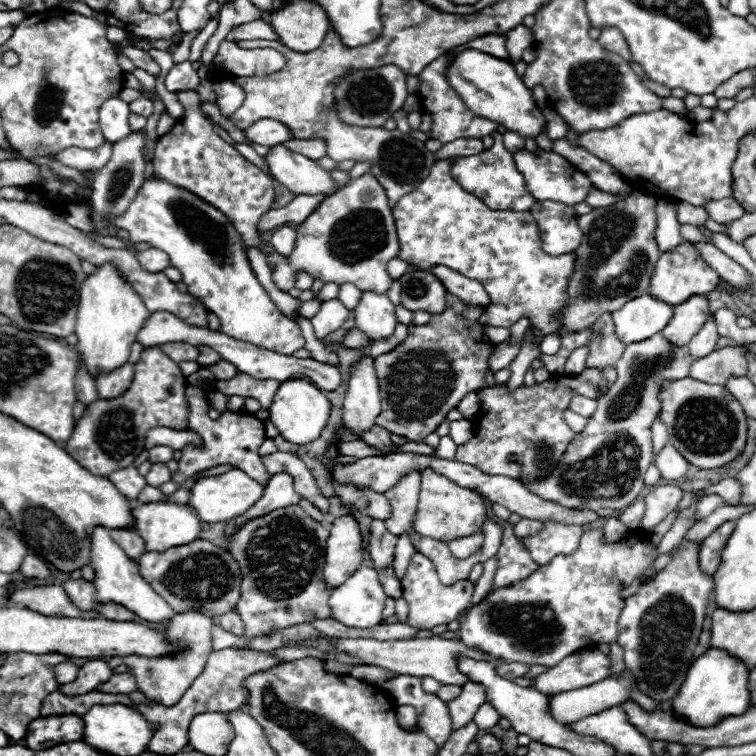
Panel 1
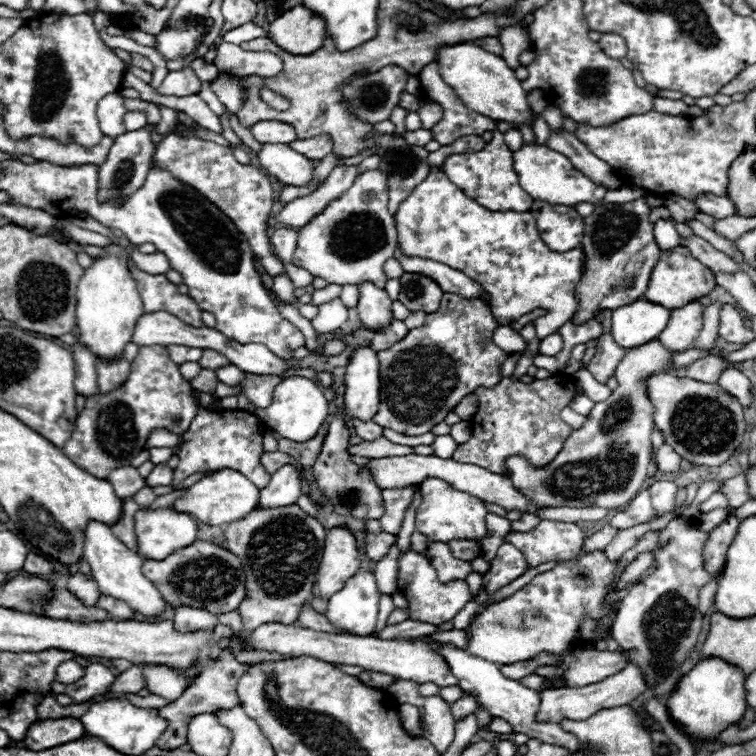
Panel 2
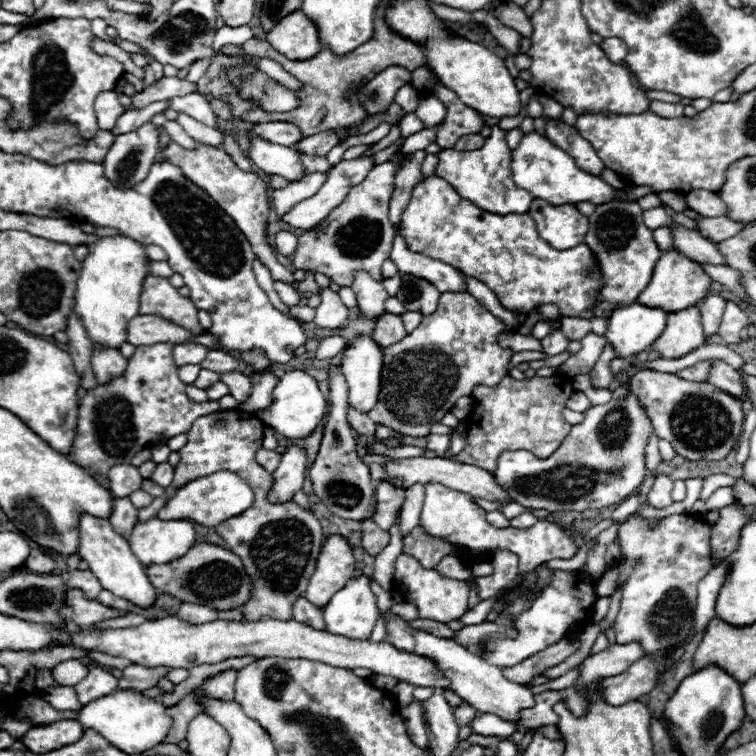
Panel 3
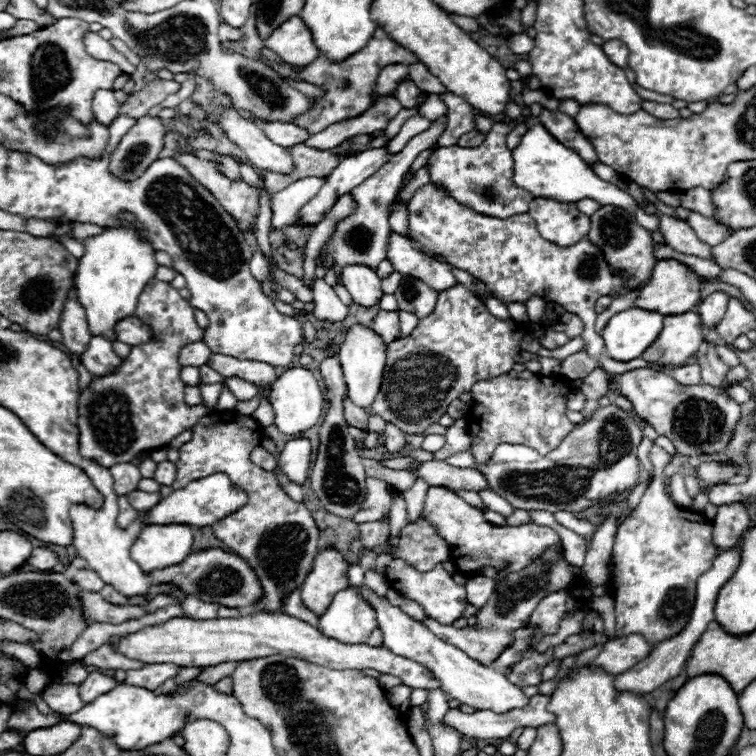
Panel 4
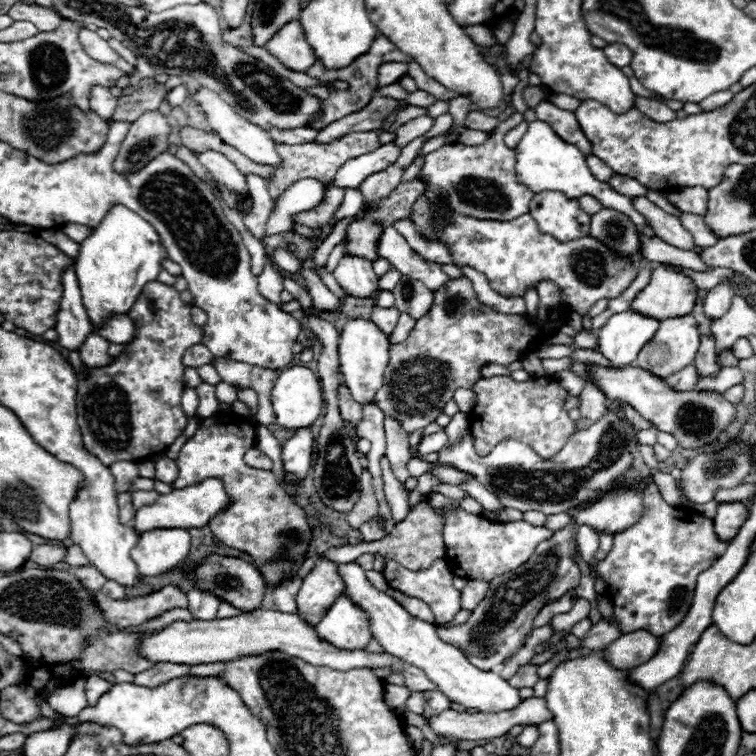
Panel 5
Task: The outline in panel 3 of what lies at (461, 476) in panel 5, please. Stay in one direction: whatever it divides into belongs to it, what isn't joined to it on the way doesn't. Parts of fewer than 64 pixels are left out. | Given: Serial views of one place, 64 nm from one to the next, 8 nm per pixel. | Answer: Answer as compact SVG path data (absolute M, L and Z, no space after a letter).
M404 458L404 460L396 460L392 464L384 464L384 468L388 470L388 474L404 478L404 488L408 488L416 482L424 482L424 484L440 482L440 484L452 488L452 490L460 490L460 492L466 492L470 496L478 496L478 498L484 498L484 500L512 502L506 496L506 492L502 490L502 486L498 486L494 482L492 472L482 470L478 466L472 466L472 464L458 464L458 462L452 462L452 460L446 460L446 458Z

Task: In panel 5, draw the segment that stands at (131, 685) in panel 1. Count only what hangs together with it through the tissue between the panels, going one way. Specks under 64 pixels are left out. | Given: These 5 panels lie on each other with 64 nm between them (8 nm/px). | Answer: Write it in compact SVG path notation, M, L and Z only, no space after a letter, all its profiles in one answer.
M156 662L150 670L144 670L140 674L136 674L134 684L138 686L146 686L146 688L154 688L162 682L168 682L172 678L180 678L186 676L190 670L188 664L172 664L172 662Z

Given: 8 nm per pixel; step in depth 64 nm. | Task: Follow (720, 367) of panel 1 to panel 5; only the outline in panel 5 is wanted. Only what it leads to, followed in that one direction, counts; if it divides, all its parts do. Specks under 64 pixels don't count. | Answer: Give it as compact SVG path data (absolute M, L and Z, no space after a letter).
M688 366L688 368L680 370L678 374L670 376L666 382L668 382L668 386L672 386L678 392L686 392L686 390L692 390L692 386L696 384L696 380L698 380L696 368L694 366Z

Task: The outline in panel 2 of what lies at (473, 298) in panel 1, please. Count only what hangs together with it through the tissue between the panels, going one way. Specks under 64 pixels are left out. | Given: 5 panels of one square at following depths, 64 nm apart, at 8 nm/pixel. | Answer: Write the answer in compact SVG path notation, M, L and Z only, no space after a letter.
M400 248L396 250L394 258L400 262L404 272L416 270L418 274L428 274L428 278L432 278L442 288L442 292L456 292L464 298L480 298L480 284L470 280L460 270L454 270L442 262L418 258L418 256L406 256L404 252L400 252Z

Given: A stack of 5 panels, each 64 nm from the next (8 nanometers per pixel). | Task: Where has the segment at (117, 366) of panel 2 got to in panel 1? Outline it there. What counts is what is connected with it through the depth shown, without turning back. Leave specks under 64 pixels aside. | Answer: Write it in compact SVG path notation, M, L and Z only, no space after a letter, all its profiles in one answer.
M126 362L124 366L108 372L108 374L100 374L96 378L96 390L100 398L116 398L122 392L128 390L130 382L134 378L134 366L130 362Z

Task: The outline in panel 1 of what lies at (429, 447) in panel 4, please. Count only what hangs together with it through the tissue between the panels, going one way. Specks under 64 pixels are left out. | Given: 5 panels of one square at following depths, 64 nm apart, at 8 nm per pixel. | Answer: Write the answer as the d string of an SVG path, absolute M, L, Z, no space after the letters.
M442 436L438 448L434 450L434 454L440 456L440 458L454 458L454 456L456 456L456 448L458 448L458 446L454 444L454 440L452 440L450 436Z

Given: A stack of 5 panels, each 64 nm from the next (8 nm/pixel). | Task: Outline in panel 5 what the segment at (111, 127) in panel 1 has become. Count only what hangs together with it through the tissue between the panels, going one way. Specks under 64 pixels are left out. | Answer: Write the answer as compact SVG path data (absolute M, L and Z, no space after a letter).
M94 86L90 90L90 108L104 120L110 120L116 110L116 98L104 86Z

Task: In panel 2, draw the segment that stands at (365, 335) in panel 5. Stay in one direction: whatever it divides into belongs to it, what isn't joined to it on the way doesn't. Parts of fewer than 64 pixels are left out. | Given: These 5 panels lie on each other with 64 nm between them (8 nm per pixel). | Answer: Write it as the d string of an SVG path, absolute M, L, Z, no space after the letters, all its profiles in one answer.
M360 346L346 366L346 412L360 420L370 420L380 406L380 362L378 352Z

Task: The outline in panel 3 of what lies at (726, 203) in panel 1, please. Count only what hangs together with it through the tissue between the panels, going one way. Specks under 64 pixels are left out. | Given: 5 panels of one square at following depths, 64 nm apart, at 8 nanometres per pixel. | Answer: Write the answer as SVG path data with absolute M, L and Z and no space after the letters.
M692 190L692 192L684 194L684 200L686 200L688 208L692 208L694 212L698 212L702 216L708 216L708 218L724 216L726 214L726 204L714 192Z

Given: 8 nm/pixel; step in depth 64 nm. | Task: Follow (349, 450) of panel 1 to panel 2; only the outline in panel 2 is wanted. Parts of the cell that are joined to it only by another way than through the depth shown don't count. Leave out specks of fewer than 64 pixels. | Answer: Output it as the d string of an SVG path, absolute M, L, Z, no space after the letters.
M378 438L376 442L362 442L358 446L350 446L350 454L354 456L366 456L366 458L386 458L386 456L408 456L414 448L392 444L386 438Z

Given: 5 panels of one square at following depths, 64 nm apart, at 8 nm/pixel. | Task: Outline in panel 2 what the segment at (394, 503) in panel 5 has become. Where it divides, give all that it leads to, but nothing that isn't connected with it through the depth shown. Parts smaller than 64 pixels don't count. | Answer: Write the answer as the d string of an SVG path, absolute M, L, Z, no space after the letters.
M394 542L392 550L388 550L388 554L376 562L376 568L374 568L376 584L384 594L394 594L398 590L398 556L400 556L400 550Z

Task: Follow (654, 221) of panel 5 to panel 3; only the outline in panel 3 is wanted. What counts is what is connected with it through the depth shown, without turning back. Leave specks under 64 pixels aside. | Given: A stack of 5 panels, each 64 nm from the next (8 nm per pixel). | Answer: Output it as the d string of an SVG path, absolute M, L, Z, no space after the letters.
M670 226L672 230L672 248L680 250L688 258L696 262L708 262L708 264L724 264L724 258L718 254L716 246L708 240L704 240L696 230L684 228L684 226Z

